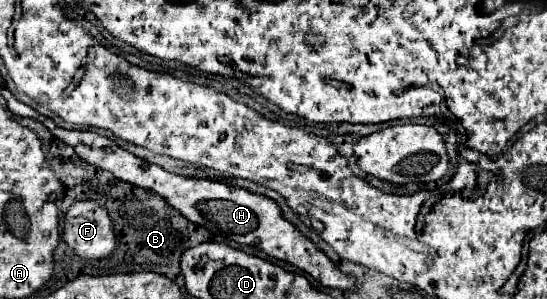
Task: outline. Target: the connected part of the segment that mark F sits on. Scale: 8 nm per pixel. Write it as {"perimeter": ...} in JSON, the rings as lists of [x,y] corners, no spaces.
{"perimeter":[[[78,201],[66,213],[66,245],[84,259],[108,257],[116,247],[116,235],[108,211],[96,201]]]}

